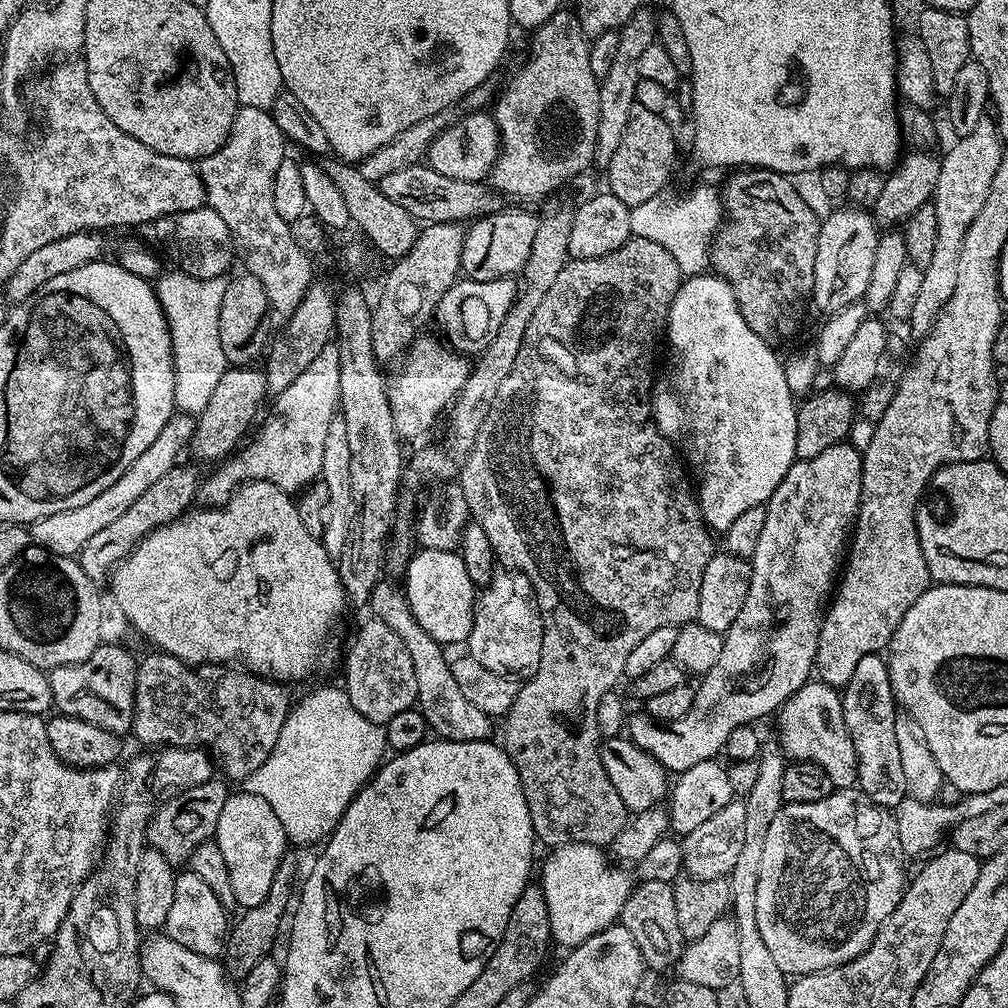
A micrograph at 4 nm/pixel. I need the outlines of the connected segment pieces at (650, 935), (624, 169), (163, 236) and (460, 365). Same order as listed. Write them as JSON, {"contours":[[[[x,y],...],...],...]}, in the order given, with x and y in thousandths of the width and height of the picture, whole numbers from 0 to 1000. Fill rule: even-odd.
{"contours":[[[[635,873],[621,891],[621,899],[617,899],[614,916],[633,935],[633,942],[637,946],[640,957],[651,964],[659,964],[662,960],[670,961],[678,946],[681,934],[677,923],[673,923],[673,906],[669,903],[669,883],[667,877],[652,873]]],[[[630,106],[625,113],[625,121],[621,121],[621,130],[617,132],[617,141],[613,141],[613,149],[609,149],[609,157],[605,157],[601,168],[603,174],[602,189],[607,190],[622,206],[637,204],[637,200],[645,200],[645,196],[656,193],[667,175],[667,166],[671,163],[671,135],[660,116],[649,109]]],[[[208,205],[185,208],[168,214],[158,214],[153,220],[155,238],[163,245],[162,253],[172,258],[174,265],[192,276],[216,276],[225,271],[232,254],[232,239],[224,220]]],[[[426,331],[418,332],[406,343],[400,354],[393,374],[384,382],[385,398],[391,415],[393,430],[402,438],[417,433],[425,425],[425,420],[447,402],[464,378],[466,357],[447,344],[440,345],[439,336],[432,337]]]]}

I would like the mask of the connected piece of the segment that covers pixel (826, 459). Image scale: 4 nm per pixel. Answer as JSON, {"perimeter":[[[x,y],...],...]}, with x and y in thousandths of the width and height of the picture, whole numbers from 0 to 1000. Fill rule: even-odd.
{"perimeter":[[[838,438],[823,442],[823,446],[815,446],[815,450],[803,456],[791,456],[784,462],[780,474],[776,474],[772,486],[768,486],[760,501],[760,522],[756,522],[752,546],[748,546],[744,557],[746,572],[740,597],[736,597],[736,606],[732,613],[728,613],[728,621],[717,628],[718,640],[712,658],[693,672],[694,679],[689,680],[688,700],[685,700],[681,712],[673,712],[664,718],[656,718],[642,708],[622,715],[622,733],[648,750],[664,767],[674,768],[685,764],[685,760],[692,760],[692,756],[710,754],[717,747],[720,732],[724,732],[725,726],[732,724],[732,720],[749,719],[750,714],[757,710],[773,707],[774,701],[797,679],[803,678],[808,667],[819,600],[826,590],[827,576],[839,541],[853,511],[853,494],[857,491],[856,461],[854,445],[848,444],[845,438]]]}

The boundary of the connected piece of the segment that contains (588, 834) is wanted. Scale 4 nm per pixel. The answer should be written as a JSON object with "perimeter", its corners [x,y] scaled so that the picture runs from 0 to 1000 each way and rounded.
{"perimeter":[[[628,234],[613,248],[597,252],[597,256],[564,257],[563,261],[558,264],[554,276],[550,276],[550,284],[542,288],[538,304],[530,308],[530,315],[526,315],[522,323],[522,335],[518,335],[518,347],[514,347],[514,355],[510,355],[510,363],[506,371],[502,371],[502,379],[498,379],[494,391],[490,391],[490,403],[486,403],[486,411],[482,411],[482,419],[478,419],[474,435],[454,473],[454,483],[462,494],[465,513],[481,526],[491,551],[497,557],[505,556],[508,559],[505,561],[526,577],[532,590],[532,599],[540,613],[538,653],[534,657],[534,665],[516,679],[514,692],[510,692],[510,700],[506,700],[504,709],[498,714],[498,741],[514,764],[518,788],[522,788],[522,800],[526,804],[528,821],[537,838],[603,839],[623,818],[623,801],[617,796],[617,792],[613,792],[613,784],[609,784],[609,776],[605,776],[605,768],[601,768],[601,760],[597,760],[593,696],[617,675],[621,653],[625,653],[625,645],[629,645],[629,641],[633,641],[637,633],[642,633],[648,625],[653,625],[653,621],[678,621],[690,615],[696,569],[700,569],[700,558],[704,558],[708,550],[708,532],[700,523],[694,509],[694,497],[688,487],[688,477],[687,480],[683,477],[684,469],[667,438],[653,427],[651,418],[647,416],[645,400],[649,388],[647,364],[651,361],[651,336],[660,332],[663,309],[676,281],[677,271],[673,260],[669,260],[669,256],[665,256],[664,250],[657,248],[653,240],[645,240],[645,236]]]}

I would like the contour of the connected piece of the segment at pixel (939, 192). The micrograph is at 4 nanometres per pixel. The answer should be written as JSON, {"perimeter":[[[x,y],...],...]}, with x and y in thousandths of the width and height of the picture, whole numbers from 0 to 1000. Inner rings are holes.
{"perimeter":[[[977,113],[970,125],[962,129],[962,133],[951,136],[947,140],[949,143],[940,152],[936,152],[927,195],[927,205],[931,212],[931,237],[927,243],[927,252],[923,255],[923,264],[917,266],[907,312],[903,312],[900,318],[909,335],[920,333],[935,304],[942,300],[946,284],[950,284],[950,252],[954,248],[958,228],[962,228],[962,220],[970,216],[970,208],[974,208],[978,192],[982,192],[982,181],[986,181],[986,173],[990,173],[990,165],[998,154],[998,147],[992,138],[994,132],[989,127],[987,118]]]}

